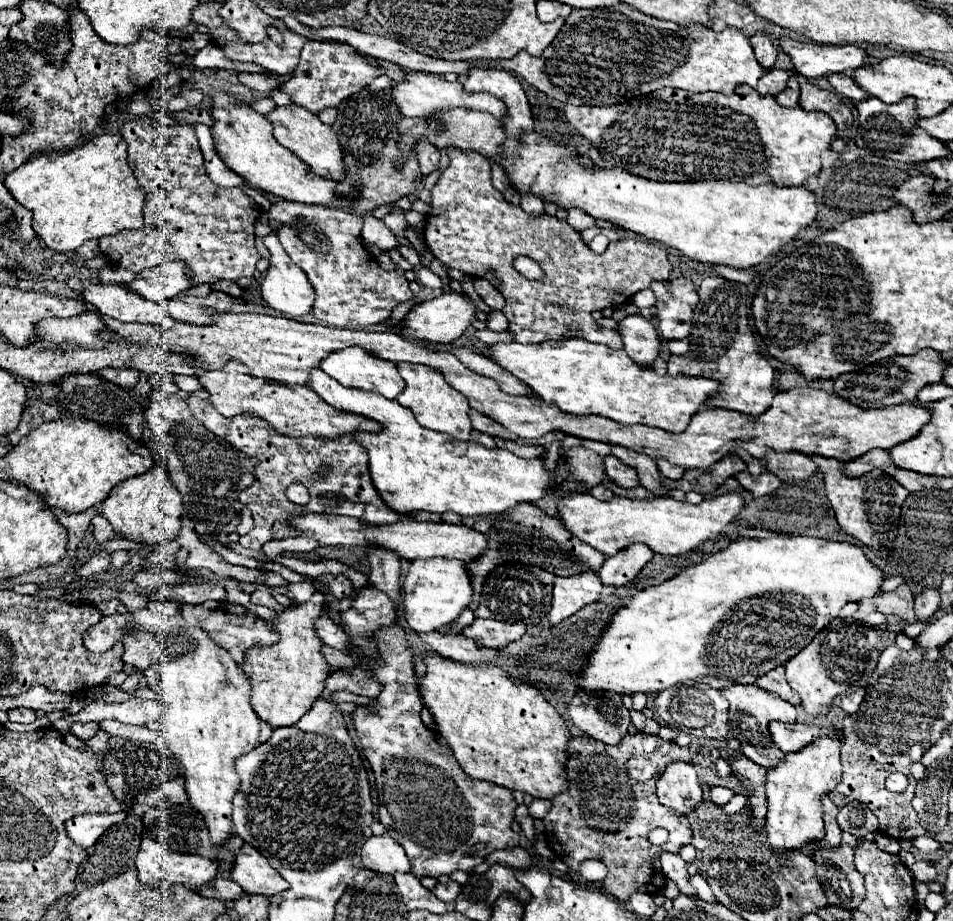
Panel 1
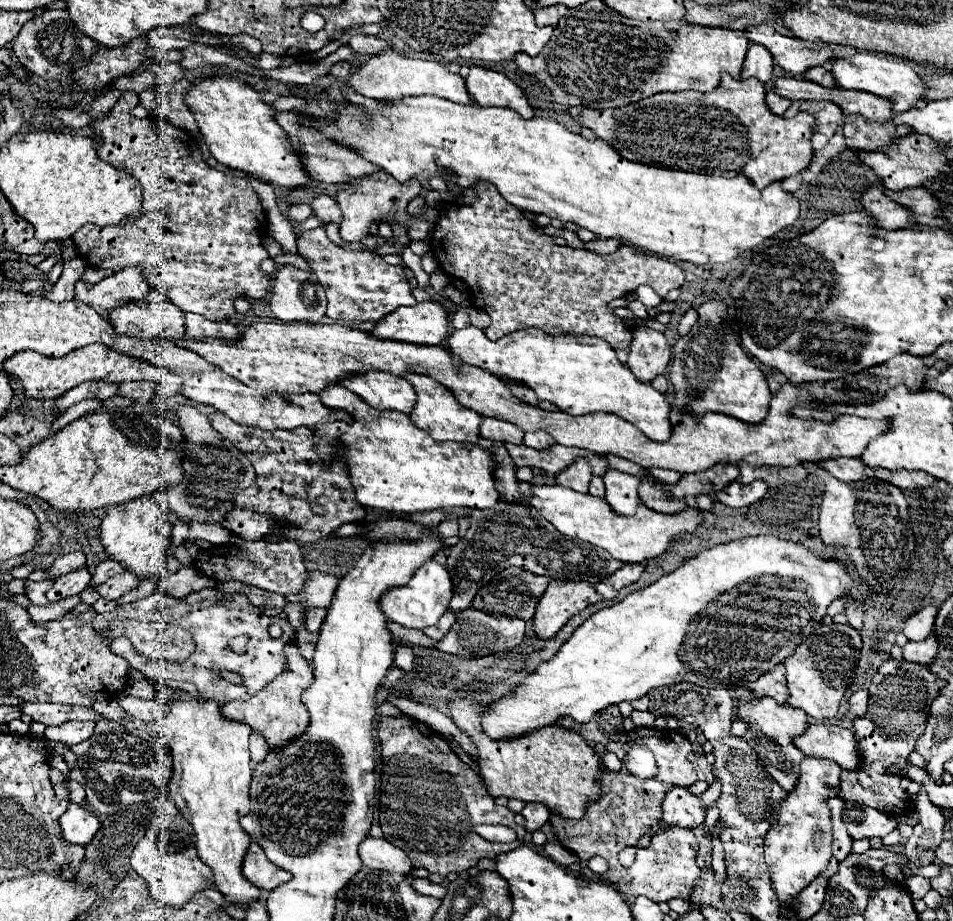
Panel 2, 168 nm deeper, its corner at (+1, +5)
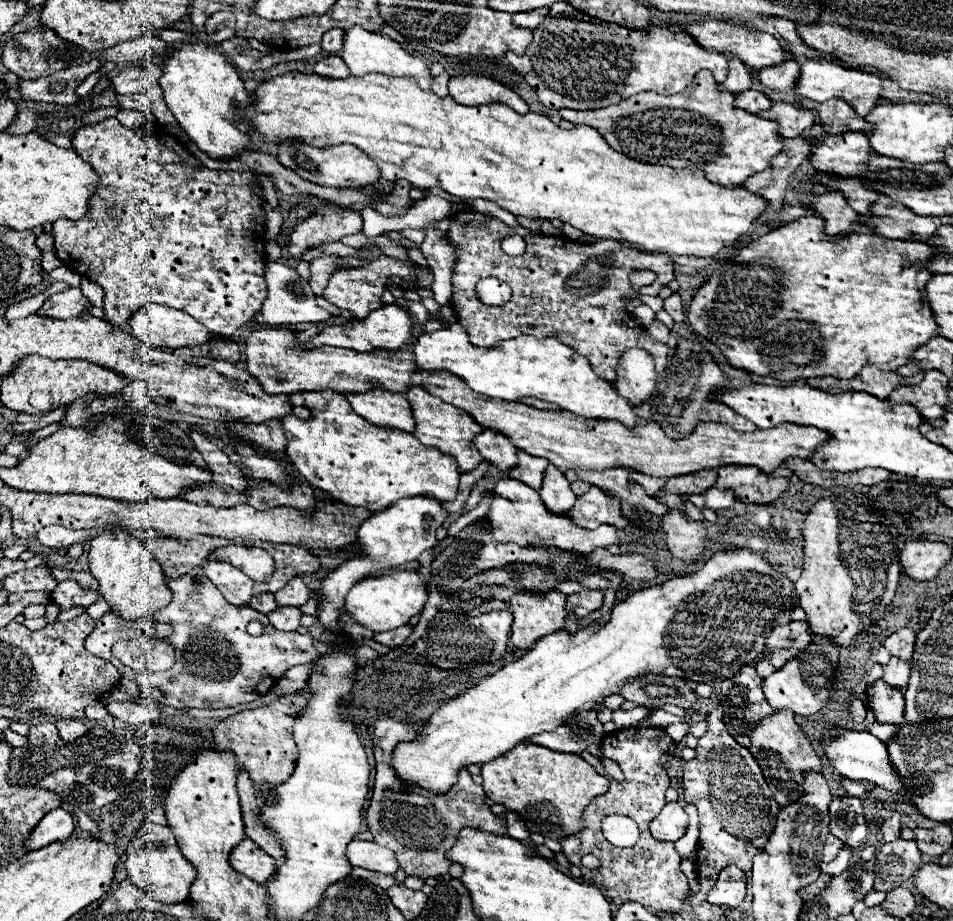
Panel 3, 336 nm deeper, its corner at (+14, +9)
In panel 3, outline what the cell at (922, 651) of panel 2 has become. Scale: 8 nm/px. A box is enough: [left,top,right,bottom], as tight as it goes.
[882,657,912,689]

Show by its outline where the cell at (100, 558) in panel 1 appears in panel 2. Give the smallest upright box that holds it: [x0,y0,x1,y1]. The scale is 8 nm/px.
[45,567,91,601]

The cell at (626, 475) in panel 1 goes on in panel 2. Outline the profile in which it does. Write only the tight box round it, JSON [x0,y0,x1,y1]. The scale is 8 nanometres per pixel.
[603,469,639,515]

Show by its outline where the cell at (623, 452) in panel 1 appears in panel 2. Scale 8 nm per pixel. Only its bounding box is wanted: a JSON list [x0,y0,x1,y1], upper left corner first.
[639,481,687,513]

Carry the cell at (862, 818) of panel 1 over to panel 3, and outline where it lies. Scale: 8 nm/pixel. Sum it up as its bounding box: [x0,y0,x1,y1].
[830,797,870,847]

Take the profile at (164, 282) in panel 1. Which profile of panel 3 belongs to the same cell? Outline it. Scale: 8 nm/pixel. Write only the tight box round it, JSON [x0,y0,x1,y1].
[38,287,90,319]

